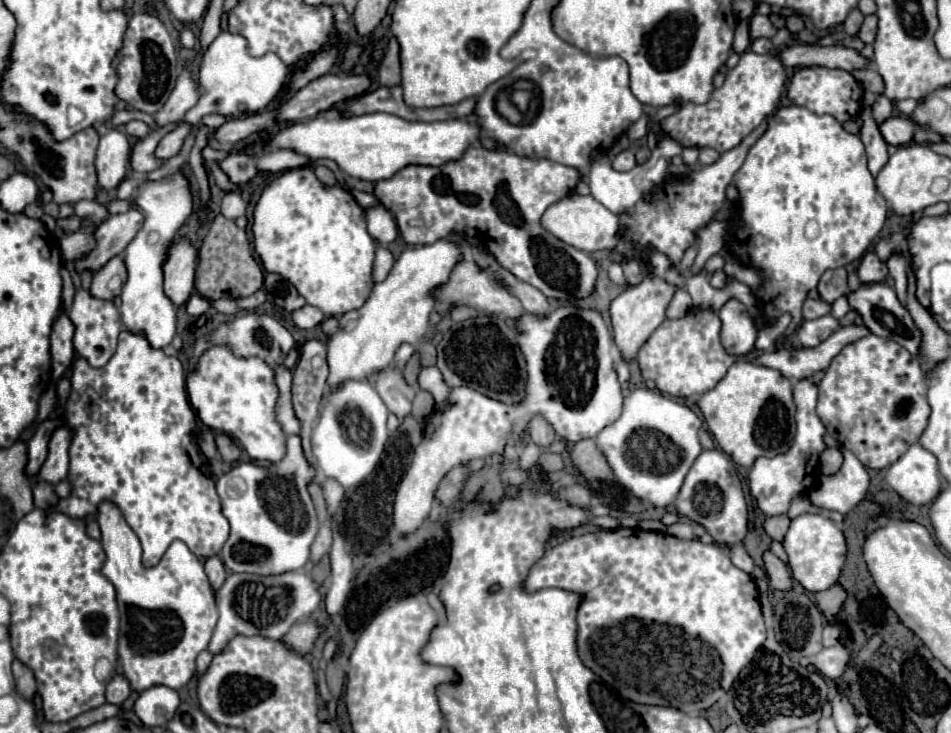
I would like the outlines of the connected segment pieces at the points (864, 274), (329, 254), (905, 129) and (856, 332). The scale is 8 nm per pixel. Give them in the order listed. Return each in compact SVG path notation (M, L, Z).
M869 251L869 253L865 253L863 259L861 259L861 265L859 265L859 269L857 269L857 275L859 275L859 281L861 281L863 285L871 285L871 283L881 283L881 281L885 281L885 277L887 277L889 273L887 273L887 265L881 263L873 251Z
M293 169L271 181L261 193L253 211L253 243L267 273L279 273L291 281L305 301L319 307L325 317L339 317L347 311L359 309L371 289L371 269L375 257L375 241L365 227L365 211L353 195L341 187L323 187L313 169Z
M891 117L885 123L881 123L879 129L881 129L881 133L883 133L883 137L889 145L901 147L901 145L911 143L917 125L911 119L905 119L905 117Z
M845 325L839 331L831 333L823 343L819 343L813 349L797 349L797 351L787 351L785 347L777 347L771 353L765 351L751 351L747 357L749 361L757 365L765 365L771 369L781 371L787 379L791 381L801 381L813 377L817 371L827 369L831 359L849 343L869 335L869 329L865 325Z

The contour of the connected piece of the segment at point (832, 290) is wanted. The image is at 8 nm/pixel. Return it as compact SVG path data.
M839 267L839 269L829 269L823 273L821 281L819 281L819 295L821 299L833 303L835 299L839 299L841 295L847 293L847 269Z

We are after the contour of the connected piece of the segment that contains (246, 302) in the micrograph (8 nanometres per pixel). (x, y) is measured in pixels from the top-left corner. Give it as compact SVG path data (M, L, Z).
M257 291L257 293L253 293L251 297L237 299L237 305L239 305L239 309L253 311L253 309L257 309L257 307L259 307L263 301L265 301L265 291Z

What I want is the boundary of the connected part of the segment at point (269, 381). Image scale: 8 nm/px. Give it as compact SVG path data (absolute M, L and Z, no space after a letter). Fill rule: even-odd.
M211 347L187 377L187 393L203 425L231 435L251 459L279 461L285 457L285 433L275 421L277 385L273 369L257 357L239 359L227 347Z

